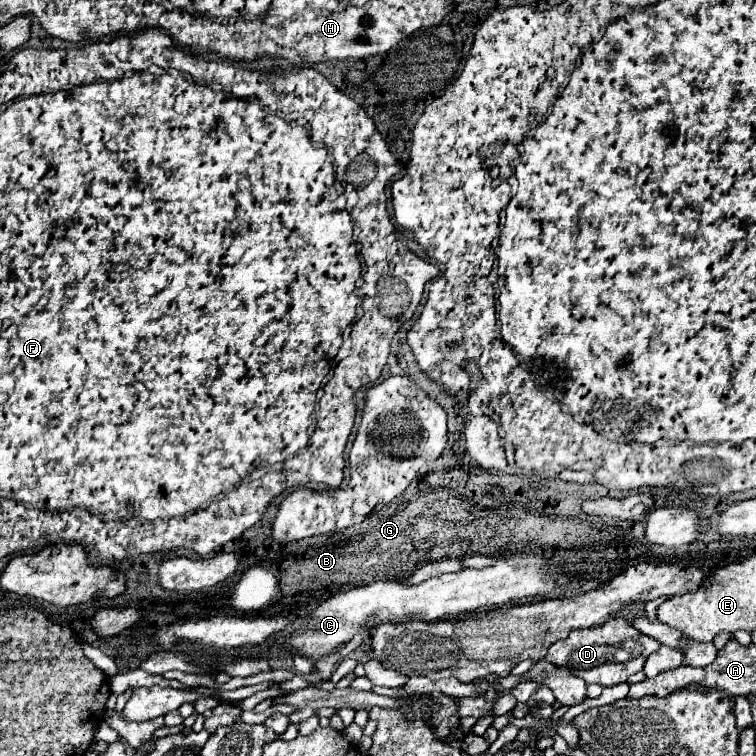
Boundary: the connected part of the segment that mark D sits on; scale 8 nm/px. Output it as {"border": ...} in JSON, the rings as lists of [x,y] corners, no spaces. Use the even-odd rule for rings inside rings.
{"border":[[[611,617],[603,625],[573,630],[565,640],[557,641],[549,647],[545,660],[557,667],[567,667],[585,683],[611,687],[617,683],[625,683],[627,677],[641,671],[645,659],[659,647],[659,641],[637,631],[627,619]]]}

